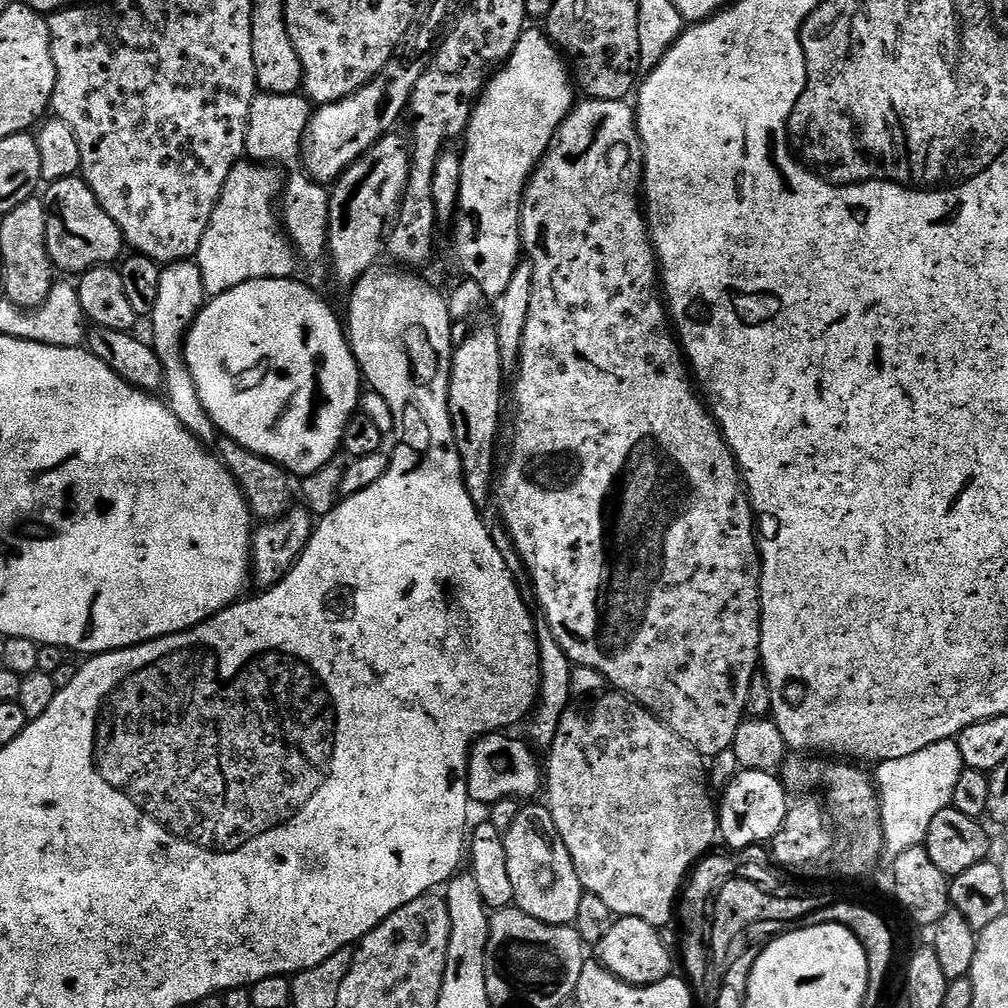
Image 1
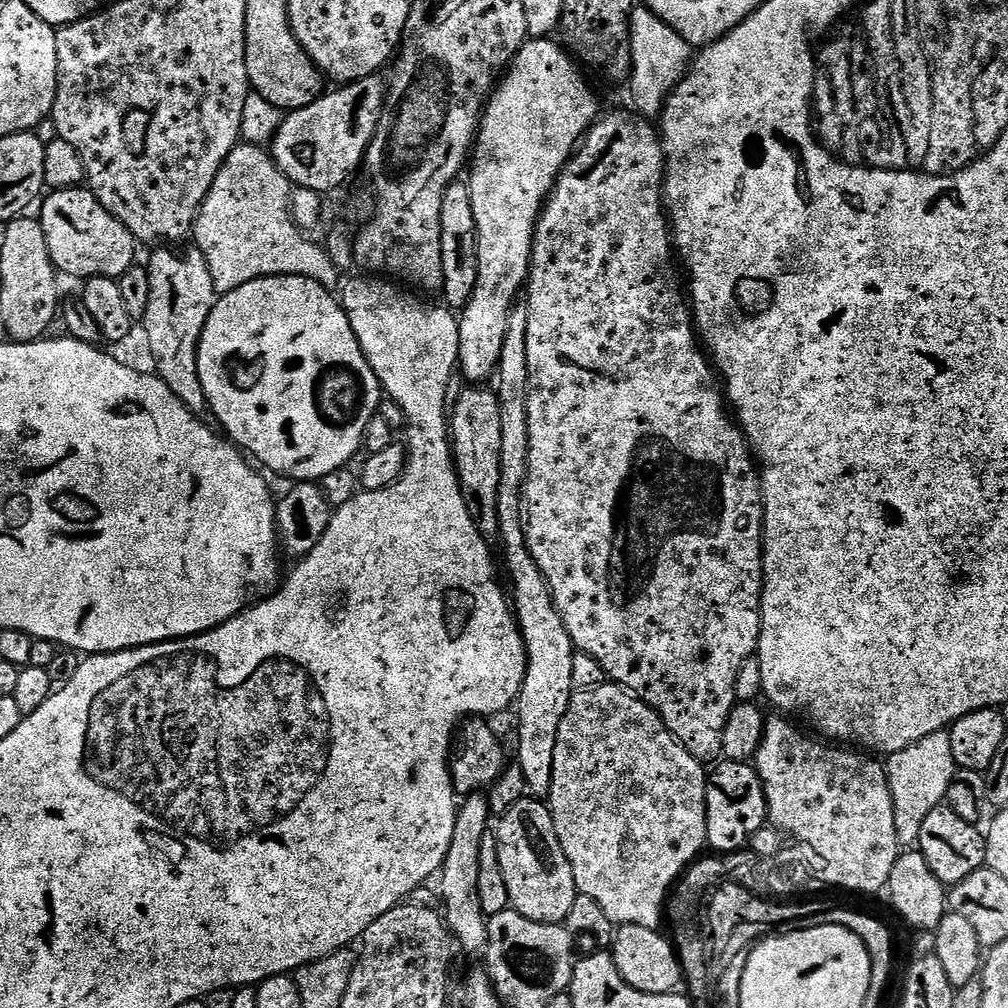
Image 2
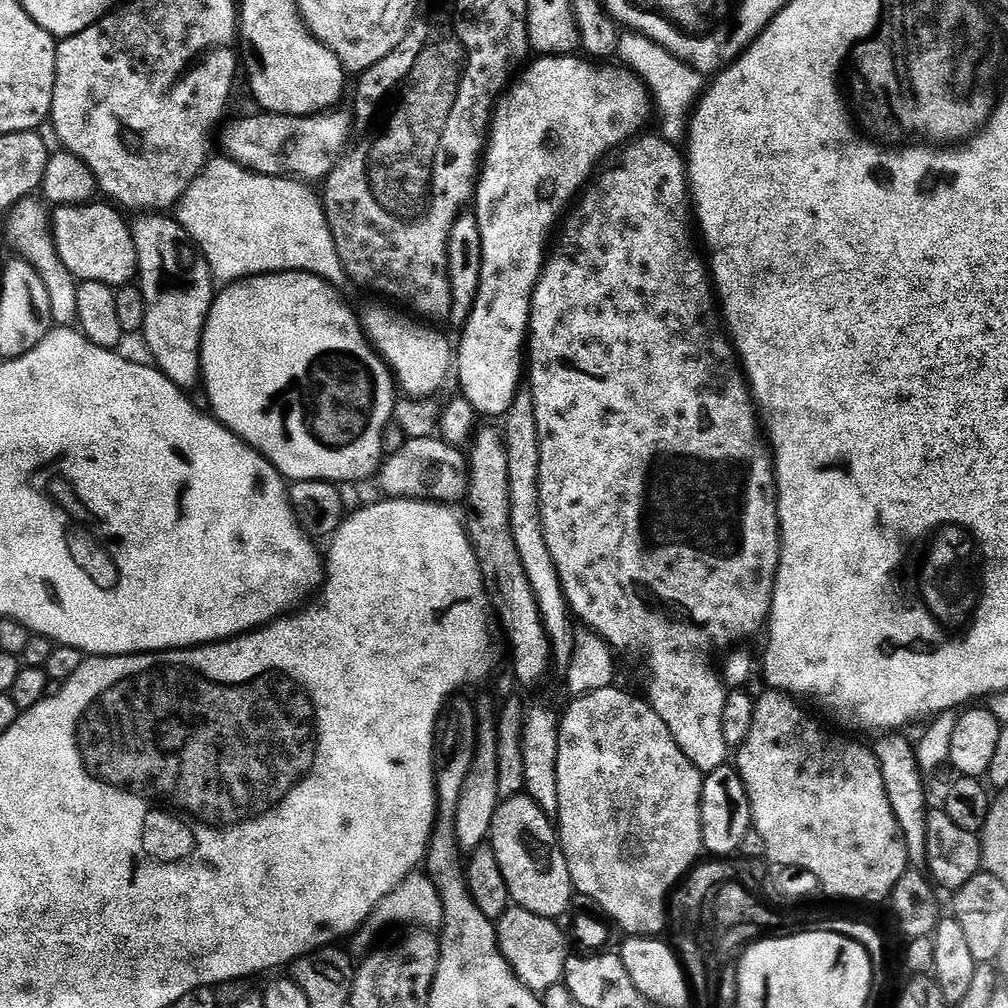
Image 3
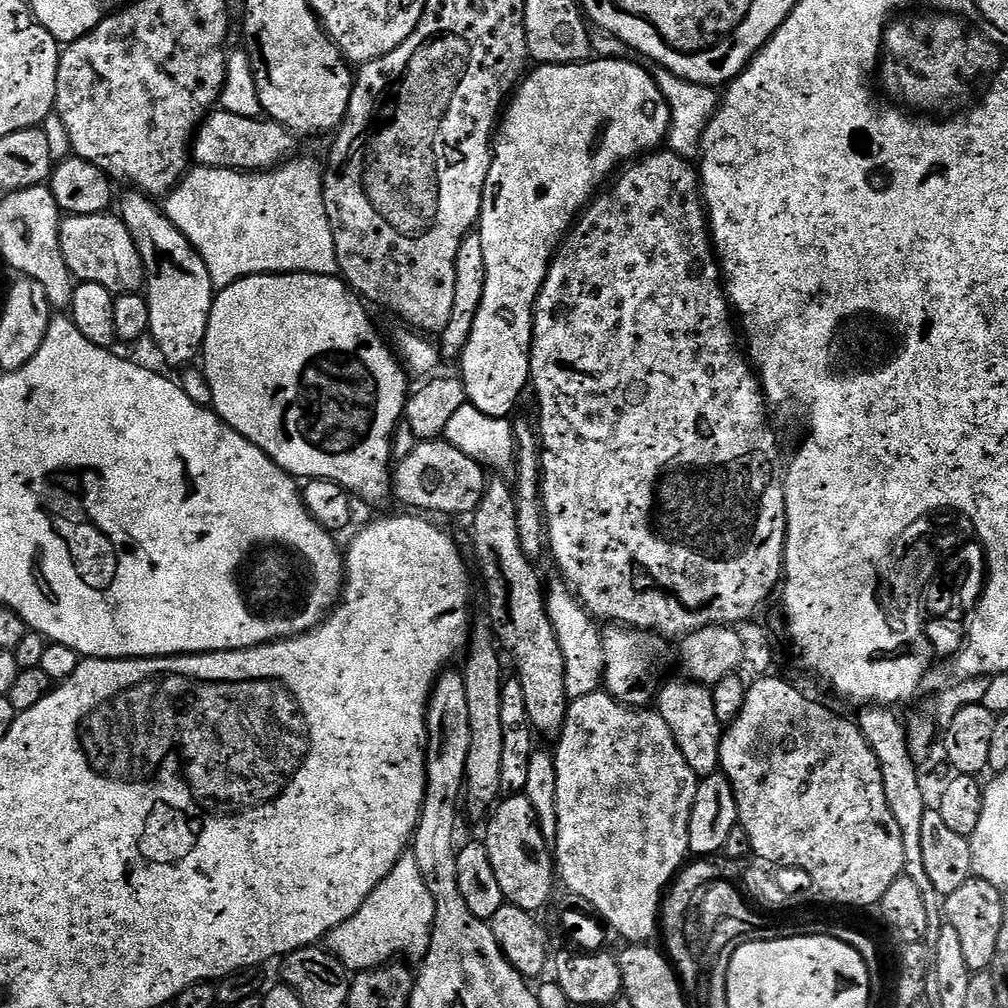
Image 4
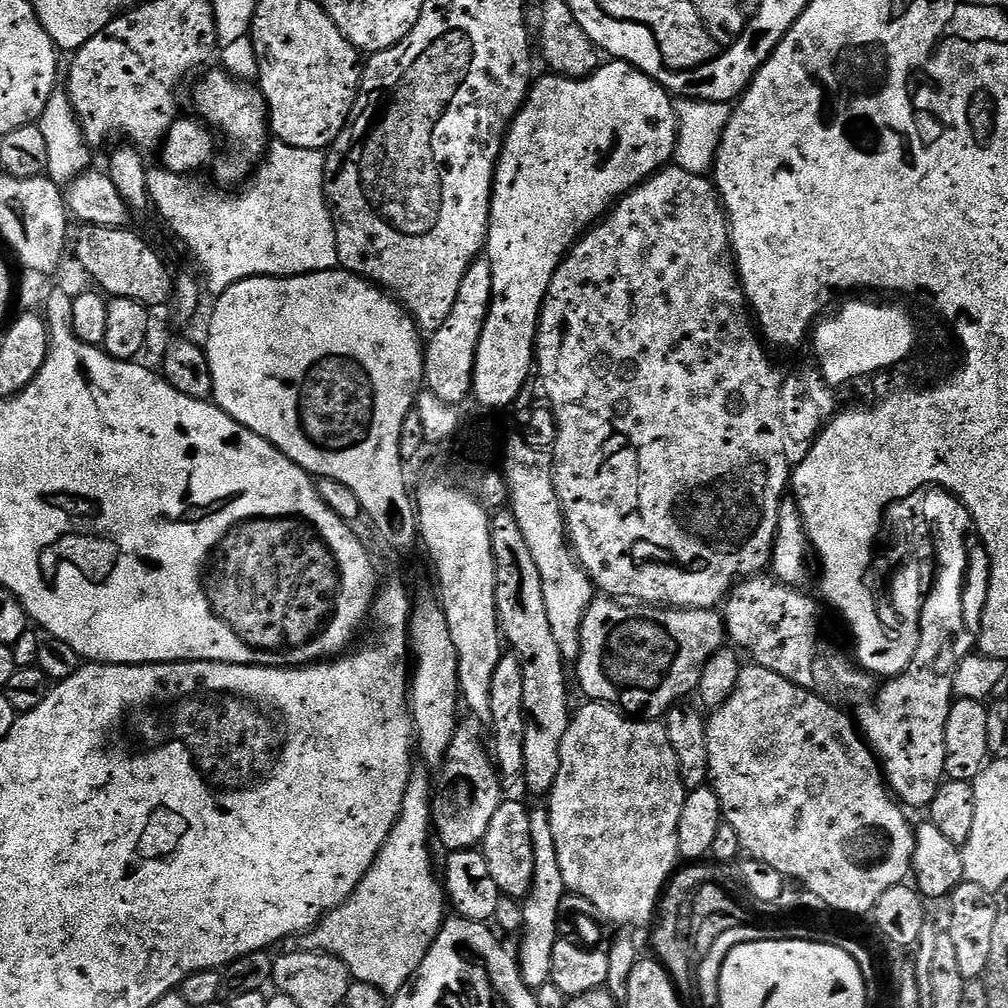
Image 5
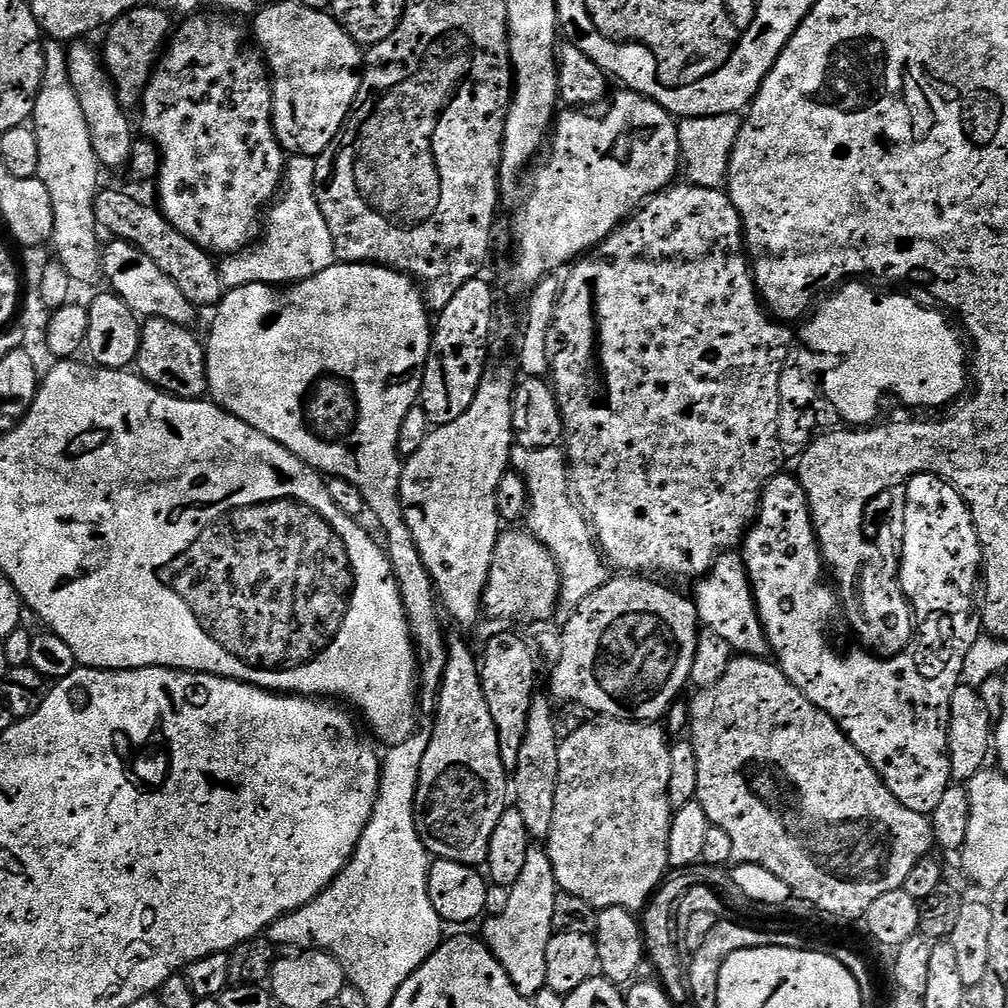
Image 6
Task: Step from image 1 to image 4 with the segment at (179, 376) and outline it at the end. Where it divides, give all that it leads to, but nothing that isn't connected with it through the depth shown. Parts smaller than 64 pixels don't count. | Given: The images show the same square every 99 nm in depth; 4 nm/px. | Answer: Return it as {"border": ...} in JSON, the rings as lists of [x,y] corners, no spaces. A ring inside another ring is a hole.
{"border":[[[128,190],[121,200],[119,197],[118,208],[119,204],[120,221],[130,230],[130,238],[134,238],[134,246],[144,263],[146,299],[150,306],[148,336],[166,363],[188,364],[201,355],[212,301],[216,299],[217,289],[210,282],[210,270],[206,270],[206,262],[202,262],[186,234],[170,222],[153,197],[139,190]]]}

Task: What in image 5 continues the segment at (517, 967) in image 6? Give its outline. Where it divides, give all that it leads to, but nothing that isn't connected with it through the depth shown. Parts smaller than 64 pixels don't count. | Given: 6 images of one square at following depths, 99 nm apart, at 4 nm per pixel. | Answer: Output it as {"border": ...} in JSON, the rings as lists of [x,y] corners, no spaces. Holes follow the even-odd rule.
{"border":[[[533,807],[530,811],[530,838],[534,842],[534,878],[532,888],[523,901],[524,926],[519,933],[518,963],[527,988],[538,989],[549,983],[554,966],[554,946],[558,939],[559,903],[566,895],[562,882],[562,866],[558,866],[558,846],[554,846],[554,830],[550,826],[547,807]]]}

